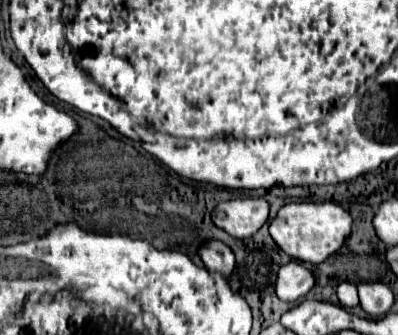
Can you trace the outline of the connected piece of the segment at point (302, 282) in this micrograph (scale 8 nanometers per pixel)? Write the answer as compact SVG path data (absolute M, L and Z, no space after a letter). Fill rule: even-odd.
M288 262L278 270L274 290L276 296L284 302L296 302L298 298L306 296L308 290L314 286L314 276L308 268L298 262Z

